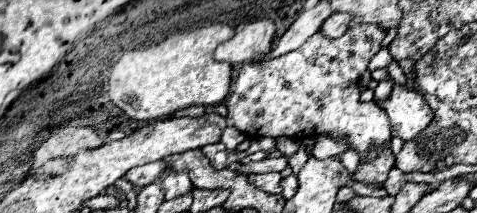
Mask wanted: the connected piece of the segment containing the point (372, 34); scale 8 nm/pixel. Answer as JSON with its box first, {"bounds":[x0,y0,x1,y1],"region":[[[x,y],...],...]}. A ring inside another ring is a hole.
{"bounds":[225,24,391,160],"region":[[[359,24],[349,28],[339,38],[327,38],[325,34],[317,32],[303,46],[299,46],[297,50],[291,50],[289,54],[283,54],[273,60],[263,60],[259,64],[243,64],[235,80],[231,96],[225,98],[225,106],[229,110],[227,126],[235,126],[239,132],[251,138],[289,136],[289,138],[305,140],[309,136],[325,134],[339,142],[347,140],[349,148],[359,152],[361,160],[377,158],[379,152],[391,140],[389,118],[387,114],[383,114],[383,110],[375,102],[361,102],[359,78],[367,70],[369,60],[381,50],[383,38],[385,38],[383,28],[375,24]]]}

